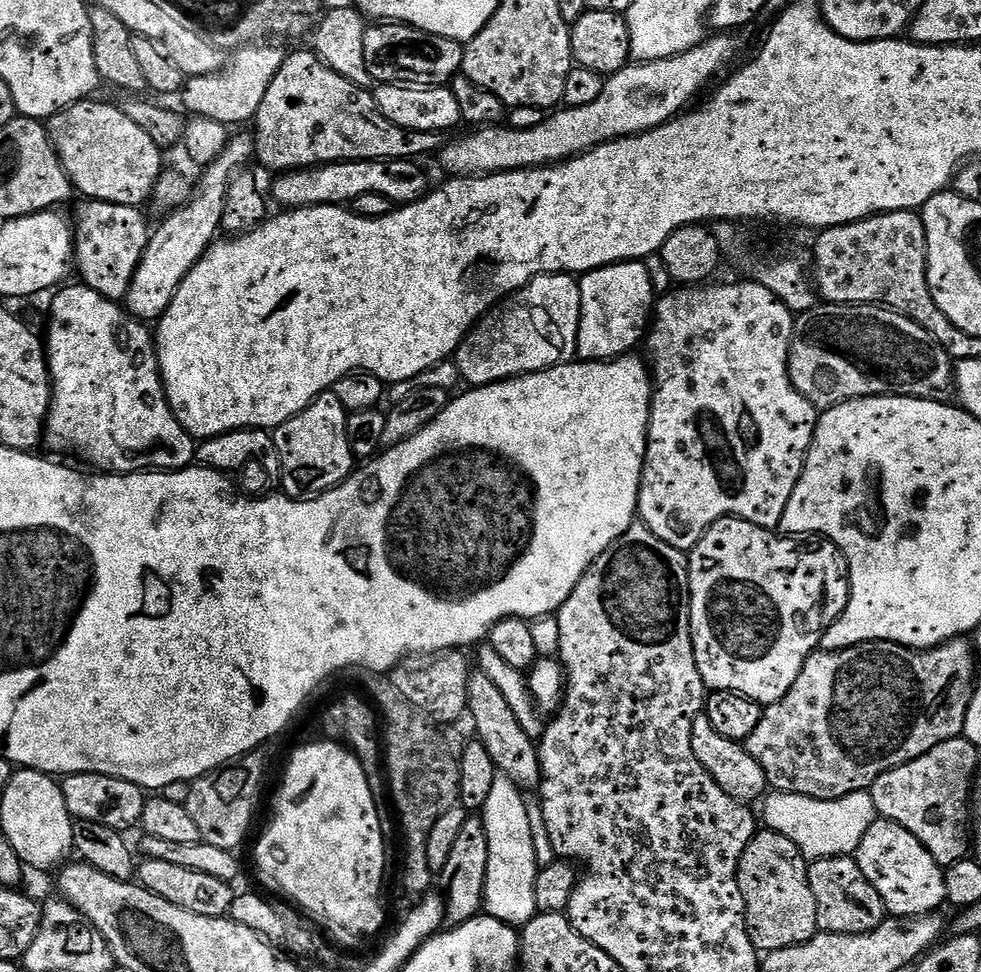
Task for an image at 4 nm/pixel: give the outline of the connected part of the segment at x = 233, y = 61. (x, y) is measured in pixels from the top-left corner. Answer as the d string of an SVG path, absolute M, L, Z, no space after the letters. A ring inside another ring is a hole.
M276 42L246 44L235 49L217 72L187 77L182 89L183 111L193 117L214 118L214 122L229 126L255 121L262 98L266 98L266 90L270 90L270 82L274 82L274 74L282 70L286 52L279 47L283 48Z

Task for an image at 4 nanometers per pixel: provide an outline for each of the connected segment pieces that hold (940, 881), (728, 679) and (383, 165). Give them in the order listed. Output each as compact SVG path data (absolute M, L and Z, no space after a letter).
M877 818L870 830L866 830L860 849L854 855L862 874L866 874L870 886L878 890L885 909L893 917L927 916L935 913L939 904L945 903L944 868L932 857L930 850L910 834L910 830L894 821Z
M724 516L714 522L705 532L704 537L697 542L688 558L688 605L690 606L690 622L692 623L692 645L696 655L696 665L704 679L705 689L713 692L737 692L746 698L756 700L761 706L778 702L788 693L790 686L802 674L802 666L811 652L820 648L820 639L825 630L844 613L850 595L848 582L848 564L844 556L832 540L823 538L797 538L777 534L775 531L759 528L737 516Z
M338 160L334 164L323 166L313 166L285 172L277 175L272 184L271 199L276 199L281 209L291 210L293 208L313 208L319 204L335 204L337 206L348 206L354 198L359 198L361 194L382 194L382 198L391 200L393 205L403 206L413 204L423 196L427 196L430 191L428 176L419 168L416 160Z

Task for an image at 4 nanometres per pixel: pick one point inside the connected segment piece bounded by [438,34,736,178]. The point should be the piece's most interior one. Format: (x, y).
(641, 96)

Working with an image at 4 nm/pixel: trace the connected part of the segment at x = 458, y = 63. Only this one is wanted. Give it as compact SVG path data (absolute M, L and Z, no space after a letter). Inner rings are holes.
M372 22L365 27L363 53L366 68L373 76L376 84L402 84L422 88L447 85L455 76L461 75L464 67L464 50L465 45L461 41L435 36L420 28L411 28L409 24Z

